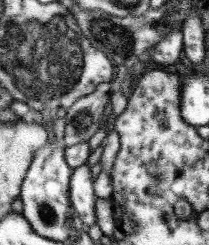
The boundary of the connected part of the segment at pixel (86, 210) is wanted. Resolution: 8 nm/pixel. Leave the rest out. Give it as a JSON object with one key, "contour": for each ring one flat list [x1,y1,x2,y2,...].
{"contour":[[85,162,72,169,68,180,68,199,75,214,85,225,95,224,92,176]]}

